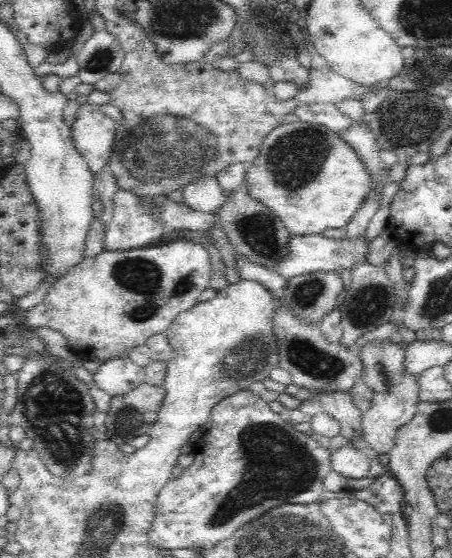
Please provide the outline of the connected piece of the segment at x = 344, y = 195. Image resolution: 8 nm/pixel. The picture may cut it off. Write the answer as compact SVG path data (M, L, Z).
M300 121L283 124L267 136L261 143L252 167L246 172L244 182L251 197L269 208L272 215L282 219L284 227L297 236L321 235L329 228L344 229L363 204L365 194L372 190L367 167L347 141L323 127Z

